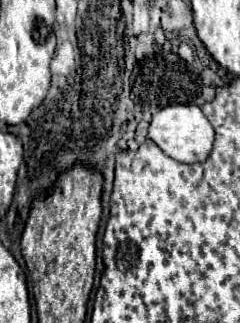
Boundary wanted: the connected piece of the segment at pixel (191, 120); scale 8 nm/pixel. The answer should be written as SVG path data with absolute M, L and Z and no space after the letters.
M168 105L152 117L148 137L168 157L172 157L180 163L196 163L196 161L204 161L210 155L212 143L214 143L214 127L204 117L204 113L198 105Z

